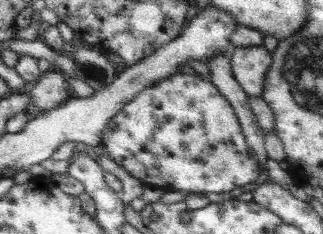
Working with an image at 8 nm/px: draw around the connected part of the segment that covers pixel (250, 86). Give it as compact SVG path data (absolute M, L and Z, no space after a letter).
M262 45L230 48L231 75L243 92L261 96L264 92L265 75L271 63L270 52Z

